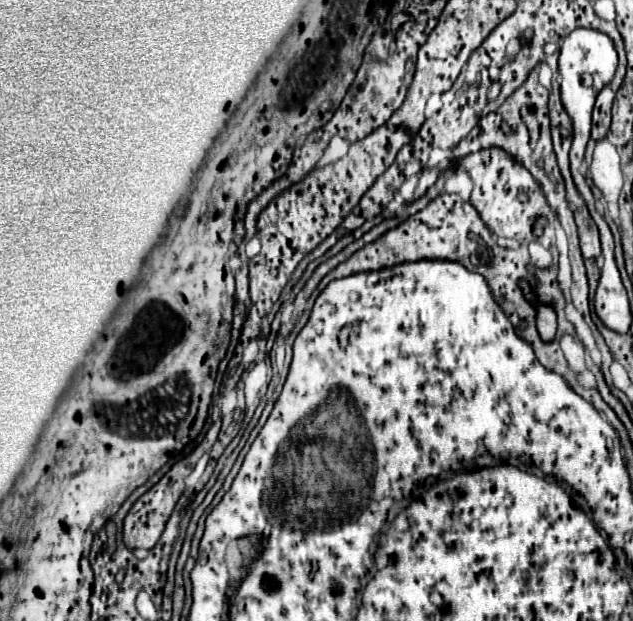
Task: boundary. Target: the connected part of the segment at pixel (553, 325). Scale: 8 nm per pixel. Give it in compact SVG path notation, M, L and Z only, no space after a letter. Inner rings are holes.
M537 306L539 314L537 314L537 330L543 342L551 342L555 340L557 334L557 316L553 306Z

